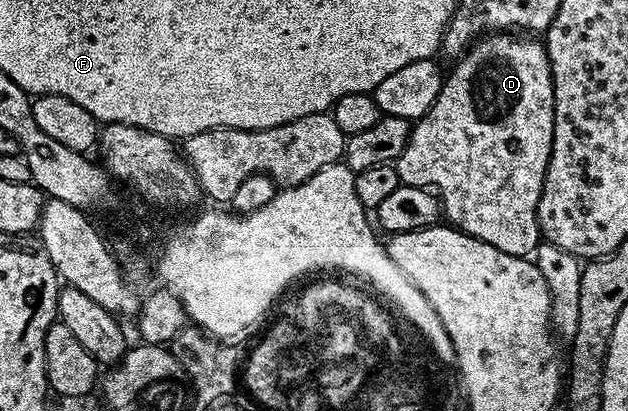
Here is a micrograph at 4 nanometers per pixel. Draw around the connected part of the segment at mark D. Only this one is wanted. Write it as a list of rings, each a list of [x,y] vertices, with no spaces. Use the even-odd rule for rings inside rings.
[[[482,36],[476,39],[473,45],[456,59],[457,67],[450,74],[448,71],[444,75],[441,91],[435,104],[431,104],[428,112],[412,123],[407,148],[403,148],[403,152],[397,157],[395,163],[402,186],[423,186],[436,191],[444,217],[456,229],[463,231],[464,234],[469,234],[472,238],[478,238],[499,248],[499,252],[507,252],[516,258],[532,255],[542,241],[537,209],[541,199],[541,189],[545,183],[545,173],[549,167],[549,157],[553,151],[553,73],[544,41],[537,39],[536,42],[533,38],[536,37]]]

